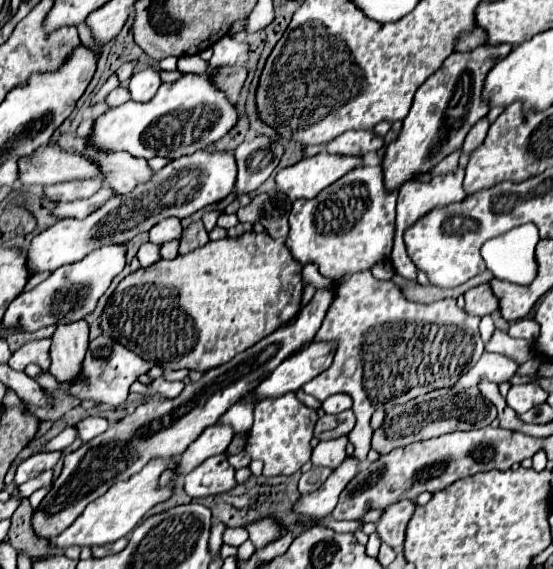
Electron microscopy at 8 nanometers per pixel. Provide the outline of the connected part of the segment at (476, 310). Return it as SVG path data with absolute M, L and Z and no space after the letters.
M488 283L466 291L464 297L466 297L466 313L478 315L478 317L494 313L498 309L498 303L500 303L498 297L492 293Z

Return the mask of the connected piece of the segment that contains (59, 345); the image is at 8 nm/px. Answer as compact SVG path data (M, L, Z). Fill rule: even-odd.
M80 319L78 323L56 327L50 347L50 373L58 381L76 381L80 377L80 365L88 347L88 323Z

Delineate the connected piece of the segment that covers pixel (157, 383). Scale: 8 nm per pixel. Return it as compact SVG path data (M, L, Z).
M154 379L150 383L150 391L158 391L166 397L178 397L184 389L184 383L182 381L166 381L166 379Z

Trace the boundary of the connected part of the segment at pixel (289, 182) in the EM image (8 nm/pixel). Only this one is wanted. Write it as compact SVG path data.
M322 151L314 157L300 159L296 165L280 169L276 173L276 187L278 191L286 193L290 201L300 197L316 197L324 187L332 185L334 179L340 179L344 173L358 165L358 157L330 155Z

